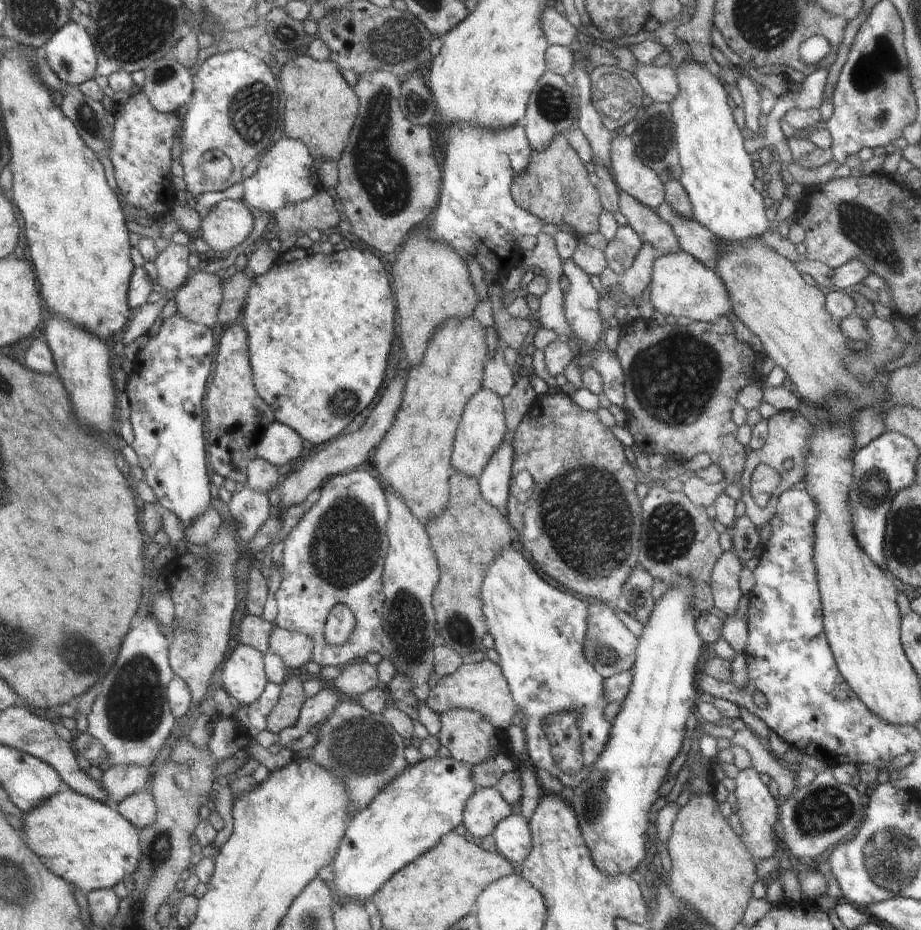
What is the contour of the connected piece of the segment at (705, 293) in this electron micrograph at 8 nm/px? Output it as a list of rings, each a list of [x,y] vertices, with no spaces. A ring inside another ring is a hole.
[[[676,251],[667,255],[657,256],[653,262],[653,273],[651,274],[651,303],[654,310],[665,317],[686,316],[693,321],[716,324],[718,320],[726,326],[730,325],[735,330],[735,336],[739,341],[747,342],[758,353],[764,353],[765,348],[760,339],[752,334],[746,325],[738,320],[736,323],[727,321],[728,314],[733,310],[729,299],[729,291],[722,282],[721,277],[715,269],[705,267],[697,258],[684,251]]]

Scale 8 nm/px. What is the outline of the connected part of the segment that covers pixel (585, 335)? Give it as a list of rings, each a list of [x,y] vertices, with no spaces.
[[[573,260],[563,261],[563,274],[570,281],[568,293],[563,298],[565,317],[570,328],[575,332],[575,336],[586,346],[596,347],[600,334],[602,334],[602,317],[599,313],[599,296],[594,286],[590,283],[589,274],[586,274]]]

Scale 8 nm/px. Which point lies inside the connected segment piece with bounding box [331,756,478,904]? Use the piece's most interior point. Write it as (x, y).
(409, 817)

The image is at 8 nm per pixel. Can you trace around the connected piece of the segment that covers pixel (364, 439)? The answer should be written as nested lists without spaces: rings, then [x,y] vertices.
[[[394,378],[389,382],[387,389],[380,402],[374,406],[366,423],[353,434],[342,435],[322,446],[317,447],[312,454],[305,456],[299,467],[291,472],[287,478],[282,479],[280,486],[276,488],[281,494],[282,509],[287,505],[294,506],[306,500],[306,496],[316,488],[321,488],[329,477],[334,475],[348,474],[355,471],[362,462],[366,462],[372,456],[373,450],[381,444],[387,433],[394,426],[395,417],[403,404],[403,395],[405,394],[405,387],[407,386],[407,378]]]

